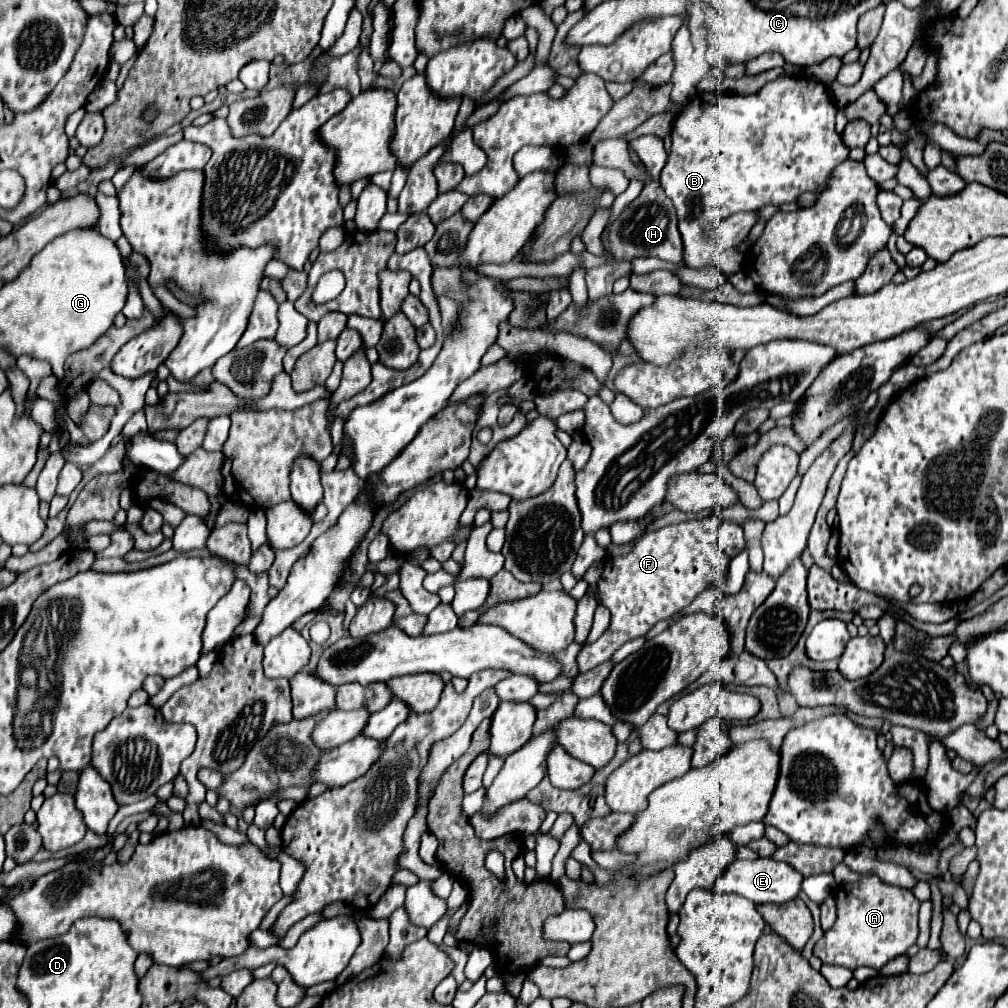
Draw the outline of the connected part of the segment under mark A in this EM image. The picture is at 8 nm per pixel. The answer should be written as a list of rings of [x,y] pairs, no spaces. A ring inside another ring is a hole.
[[[873,876],[839,886],[833,896],[837,904],[837,920],[833,928],[827,930],[813,946],[813,956],[817,956],[823,964],[845,966],[849,970],[859,966],[881,970],[887,962],[905,954],[905,950],[915,944],[919,934],[919,900],[913,892],[889,886]]]

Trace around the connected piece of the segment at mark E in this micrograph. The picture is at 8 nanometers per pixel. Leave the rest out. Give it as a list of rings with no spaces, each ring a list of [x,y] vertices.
[[[757,858],[757,860],[735,860],[731,862],[715,880],[713,892],[715,894],[737,894],[743,898],[749,898],[755,904],[765,904],[765,902],[789,902],[797,898],[801,890],[801,880],[803,876],[793,870],[785,862],[775,862],[773,858]]]

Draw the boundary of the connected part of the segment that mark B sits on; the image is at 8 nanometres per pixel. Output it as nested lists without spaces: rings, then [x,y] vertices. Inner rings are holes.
[[[785,76],[779,78],[775,82],[765,84],[757,94],[753,96],[735,96],[735,94],[705,94],[699,92],[691,98],[691,102],[685,106],[683,114],[677,116],[677,120],[673,122],[673,130],[671,130],[671,150],[669,150],[669,160],[661,172],[661,186],[665,190],[665,194],[673,200],[673,206],[677,210],[679,216],[679,232],[683,236],[683,244],[685,244],[685,264],[689,268],[705,268],[711,264],[711,254],[715,250],[715,246],[711,244],[711,238],[707,236],[707,230],[711,224],[729,218],[735,212],[743,212],[743,210],[759,210],[767,204],[773,206],[781,206],[785,202],[795,202],[799,198],[799,194],[803,192],[823,192],[825,184],[829,180],[829,174],[833,172],[835,166],[839,166],[843,160],[847,160],[849,148],[841,142],[841,136],[835,132],[835,114],[837,114],[837,104],[833,102],[833,96],[829,94],[827,86],[821,84],[815,78],[795,78],[795,76]]]

